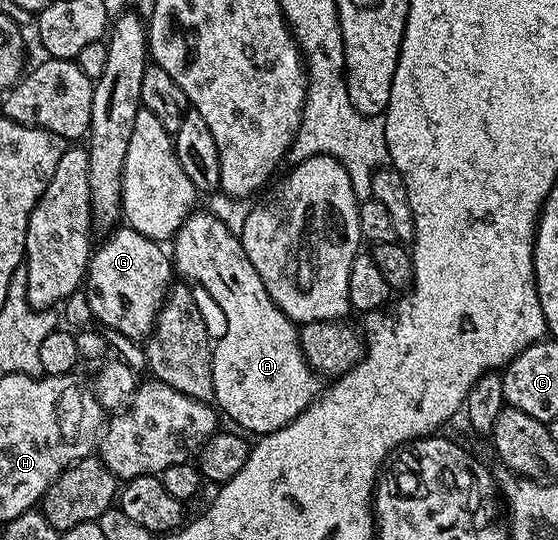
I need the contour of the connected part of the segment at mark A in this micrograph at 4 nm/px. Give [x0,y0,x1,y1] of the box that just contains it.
[173,211,321,435]

